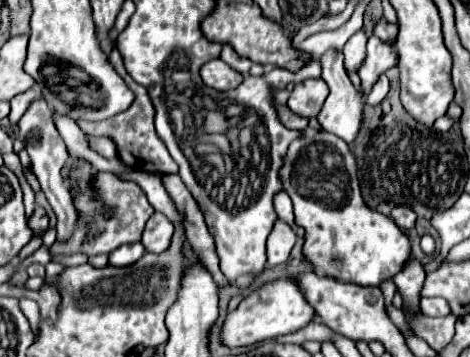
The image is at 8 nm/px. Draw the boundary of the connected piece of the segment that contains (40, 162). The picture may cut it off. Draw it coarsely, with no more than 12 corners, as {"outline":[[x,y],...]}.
{"outline":[[43,98],[19,120],[19,140],[67,242],[77,214],[61,168],[65,142]]}

